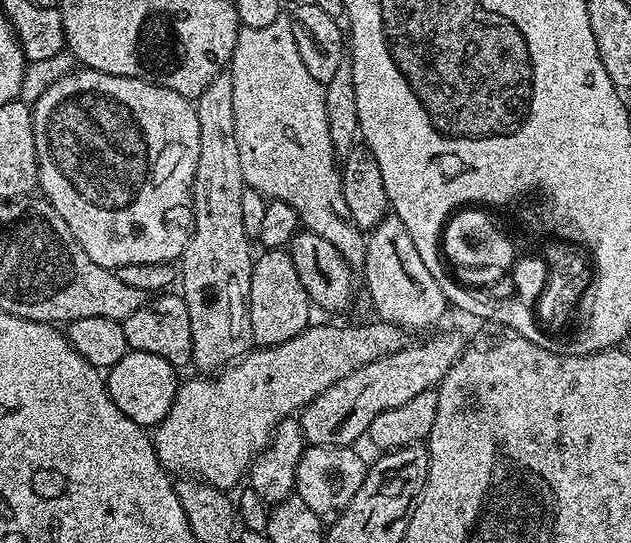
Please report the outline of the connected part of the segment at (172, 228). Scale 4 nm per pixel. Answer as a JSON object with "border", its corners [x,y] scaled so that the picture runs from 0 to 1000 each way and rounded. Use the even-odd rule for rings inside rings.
{"border":[[[135,123],[119,125],[116,134],[101,138],[76,160],[51,193],[51,234],[57,256],[57,293],[60,295],[60,339],[71,368],[108,411],[120,448],[139,462],[139,471],[158,484],[158,492],[185,497],[209,484],[271,484],[281,483],[301,435],[307,429],[307,324],[317,293],[317,225],[311,219],[307,186],[285,175],[266,160],[254,160],[242,149],[228,149],[223,142],[185,142]]]}

